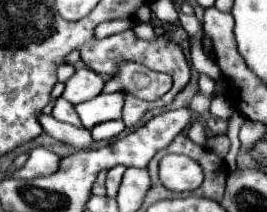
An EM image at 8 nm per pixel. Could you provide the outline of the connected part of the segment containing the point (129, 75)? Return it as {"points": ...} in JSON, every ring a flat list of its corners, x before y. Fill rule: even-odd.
{"points":[[134,62,122,64,122,74,111,78,104,84,102,92,120,92,128,90,142,100,158,100,172,88,172,78,162,72,152,72,150,68]]}

